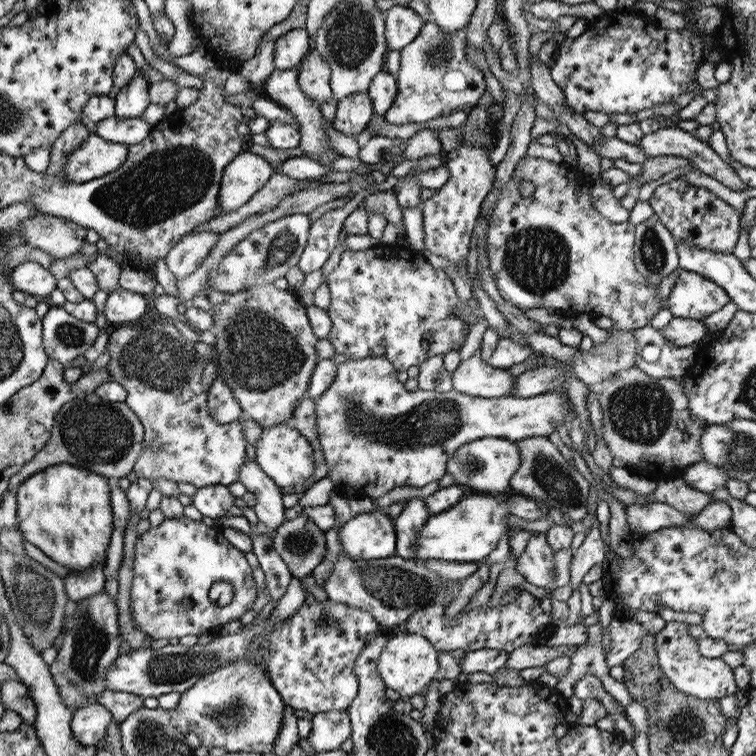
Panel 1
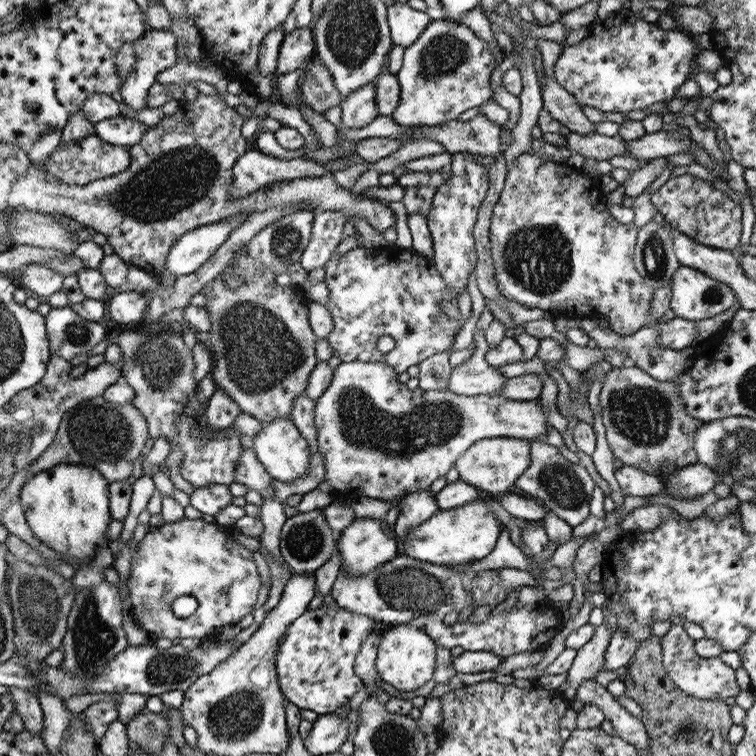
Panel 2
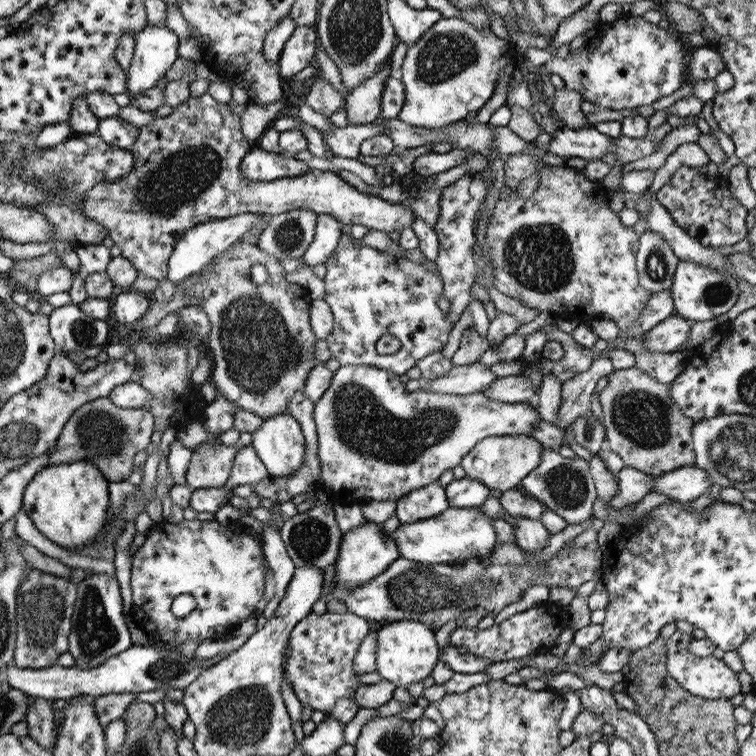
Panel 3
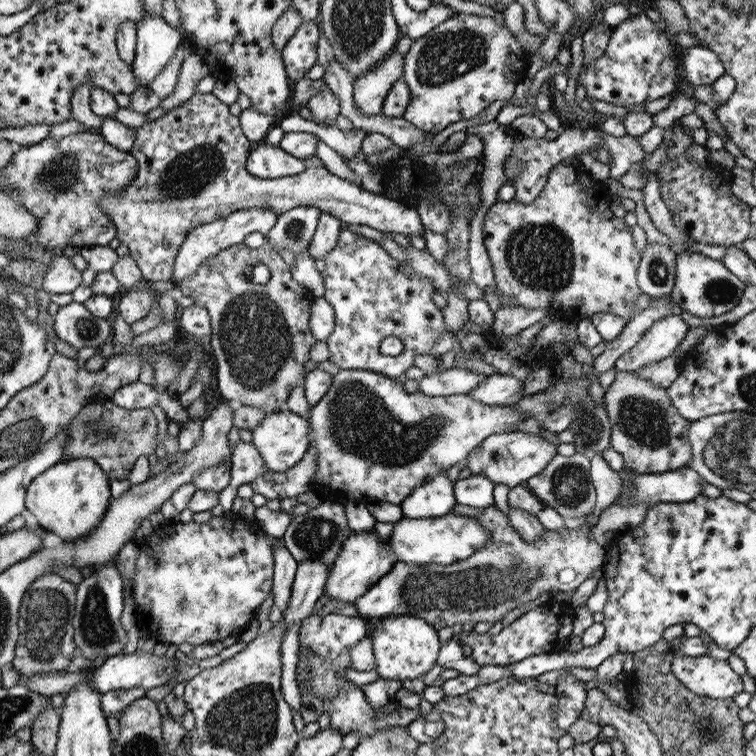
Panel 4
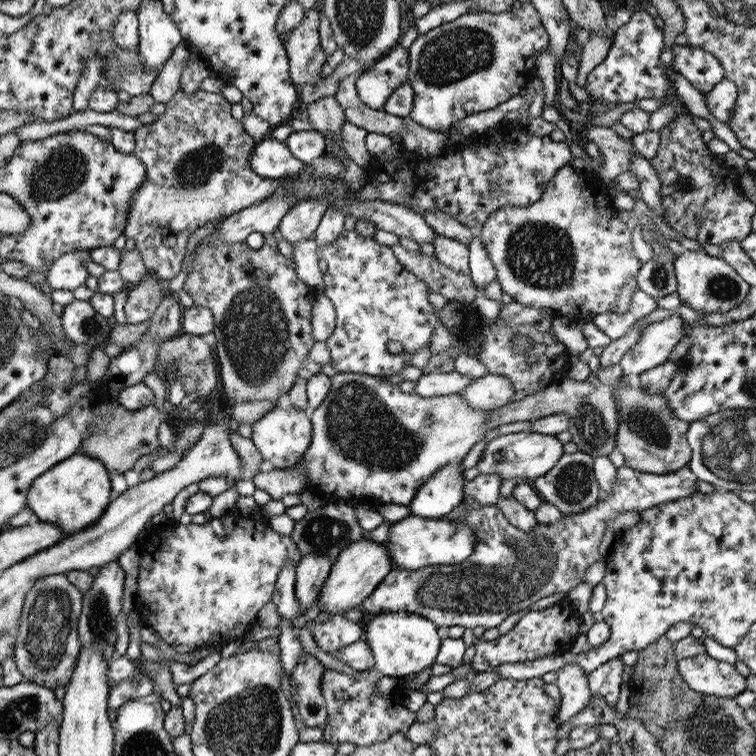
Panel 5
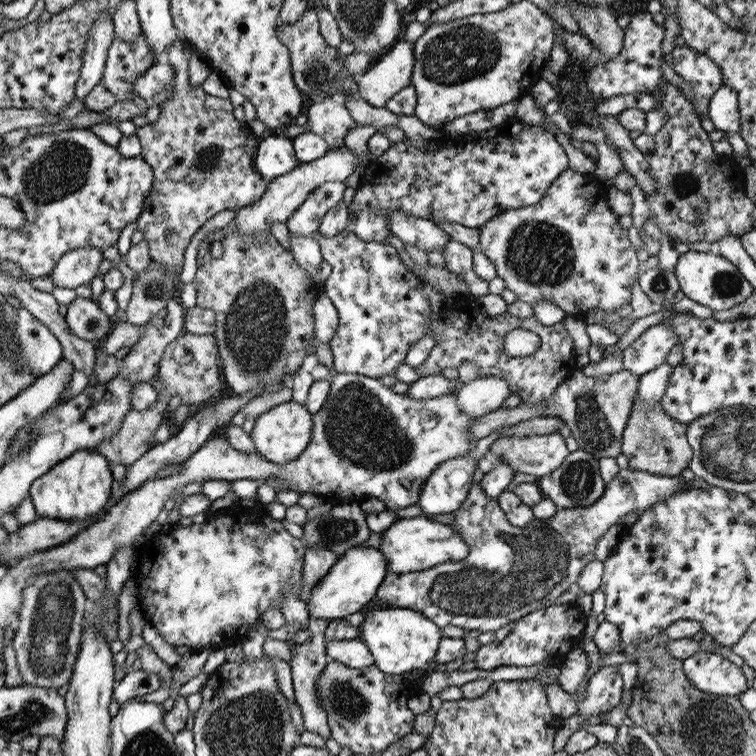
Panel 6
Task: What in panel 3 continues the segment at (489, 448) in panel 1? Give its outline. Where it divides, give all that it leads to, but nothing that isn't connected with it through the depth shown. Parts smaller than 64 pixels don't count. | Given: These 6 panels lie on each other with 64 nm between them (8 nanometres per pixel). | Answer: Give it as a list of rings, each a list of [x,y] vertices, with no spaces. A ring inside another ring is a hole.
[[[515,434],[515,436],[489,436],[481,442],[477,442],[459,462],[459,466],[465,472],[465,478],[473,478],[483,482],[489,490],[501,490],[507,492],[513,486],[517,486],[541,460],[543,446],[535,442],[527,434]]]

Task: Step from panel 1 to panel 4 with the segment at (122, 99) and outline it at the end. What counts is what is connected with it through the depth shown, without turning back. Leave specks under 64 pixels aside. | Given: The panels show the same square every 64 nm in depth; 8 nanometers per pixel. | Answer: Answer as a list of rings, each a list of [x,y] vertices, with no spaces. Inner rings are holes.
[[[149,12],[137,24],[137,44],[135,58],[131,64],[133,76],[141,88],[149,88],[151,80],[165,68],[173,58],[175,48],[181,44],[183,36],[163,22],[161,16],[151,16]]]

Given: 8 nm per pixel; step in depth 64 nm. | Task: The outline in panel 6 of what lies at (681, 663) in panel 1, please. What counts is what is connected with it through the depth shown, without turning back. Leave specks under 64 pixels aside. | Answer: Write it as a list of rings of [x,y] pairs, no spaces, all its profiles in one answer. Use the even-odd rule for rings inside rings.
[[[697,652],[685,658],[683,676],[695,690],[709,696],[739,698],[745,690],[749,690],[749,682],[745,680],[741,668],[709,652]]]

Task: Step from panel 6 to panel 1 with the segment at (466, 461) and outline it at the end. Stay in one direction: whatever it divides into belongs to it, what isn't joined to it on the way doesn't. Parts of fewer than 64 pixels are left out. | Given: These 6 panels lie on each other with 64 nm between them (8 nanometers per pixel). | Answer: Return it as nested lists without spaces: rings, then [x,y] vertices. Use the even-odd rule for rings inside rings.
[[[411,498],[407,500],[407,504],[403,506],[401,514],[393,520],[393,526],[395,526],[395,534],[397,534],[397,544],[395,544],[395,556],[403,558],[403,560],[415,560],[419,562],[419,558],[415,556],[415,546],[417,546],[417,536],[423,528],[423,524],[427,522],[429,518],[429,510],[425,508],[425,502],[421,498]]]

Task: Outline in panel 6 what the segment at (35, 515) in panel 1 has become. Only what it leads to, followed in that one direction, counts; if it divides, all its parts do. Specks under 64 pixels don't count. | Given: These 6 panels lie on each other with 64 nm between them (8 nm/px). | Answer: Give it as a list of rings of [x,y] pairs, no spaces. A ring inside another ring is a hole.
[[[89,450],[73,452],[69,458],[55,464],[49,472],[37,478],[29,488],[29,498],[33,500],[33,508],[39,514],[39,518],[81,522],[81,520],[103,514],[103,510],[107,508],[111,500],[113,482],[115,482],[107,466],[109,466],[107,458]]]

